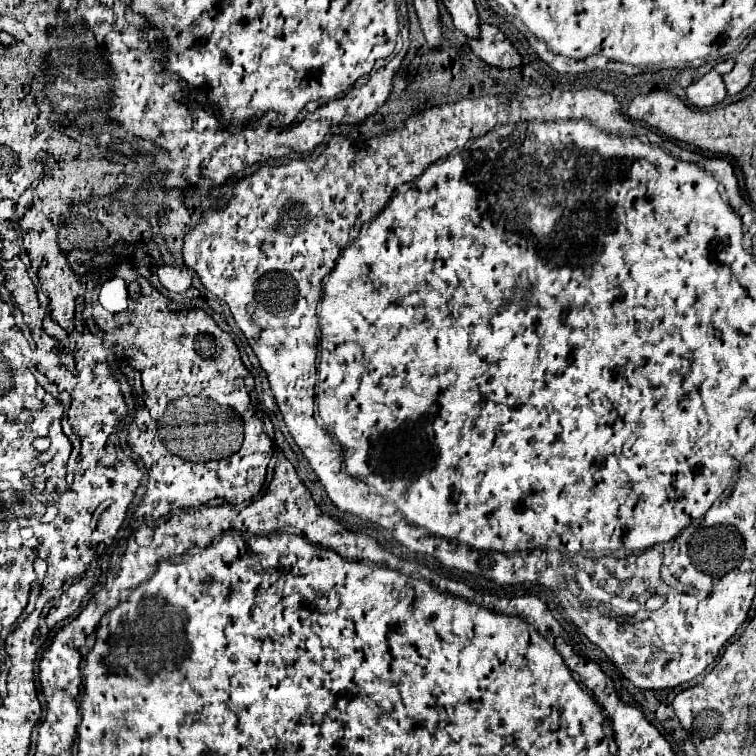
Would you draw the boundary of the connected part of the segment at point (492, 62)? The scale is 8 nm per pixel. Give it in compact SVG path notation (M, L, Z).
M479 24L479 38L477 40L469 38L469 46L489 66L497 68L521 66L521 54L515 50L511 40L495 26Z

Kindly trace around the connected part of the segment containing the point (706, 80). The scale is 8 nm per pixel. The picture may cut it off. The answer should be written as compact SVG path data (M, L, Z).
M725 60L725 62L719 62L711 72L707 72L699 82L693 82L691 86L685 88L685 94L687 94L687 100L693 104L693 106L699 106L699 108L709 108L713 104L719 104L723 102L723 98L727 96L725 92L725 84L723 84L723 74L731 72L733 68L733 60Z

